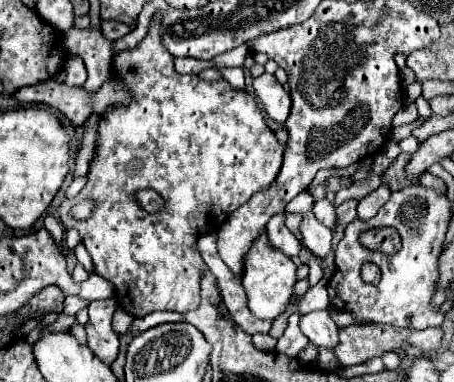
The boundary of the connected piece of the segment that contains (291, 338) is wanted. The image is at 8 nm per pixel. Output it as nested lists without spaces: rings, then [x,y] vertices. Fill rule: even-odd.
[[[291,314],[285,334],[277,340],[277,352],[297,356],[297,352],[301,352],[307,344],[309,344],[309,338],[305,338],[305,334],[299,330],[297,314]]]

